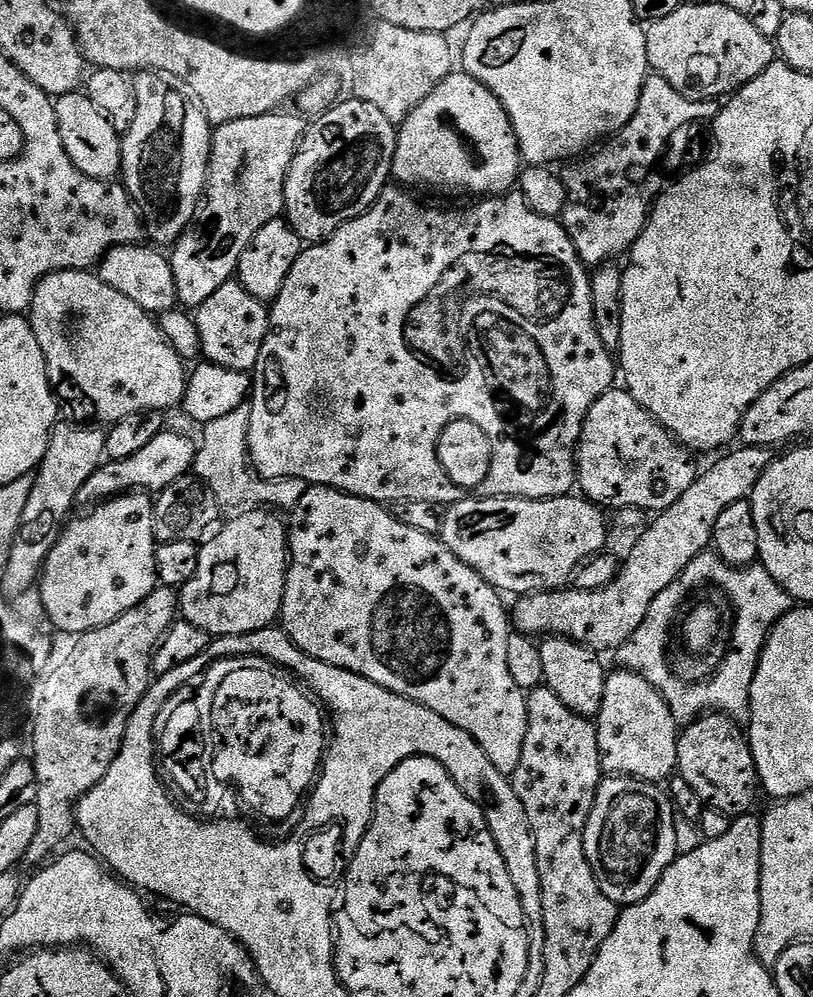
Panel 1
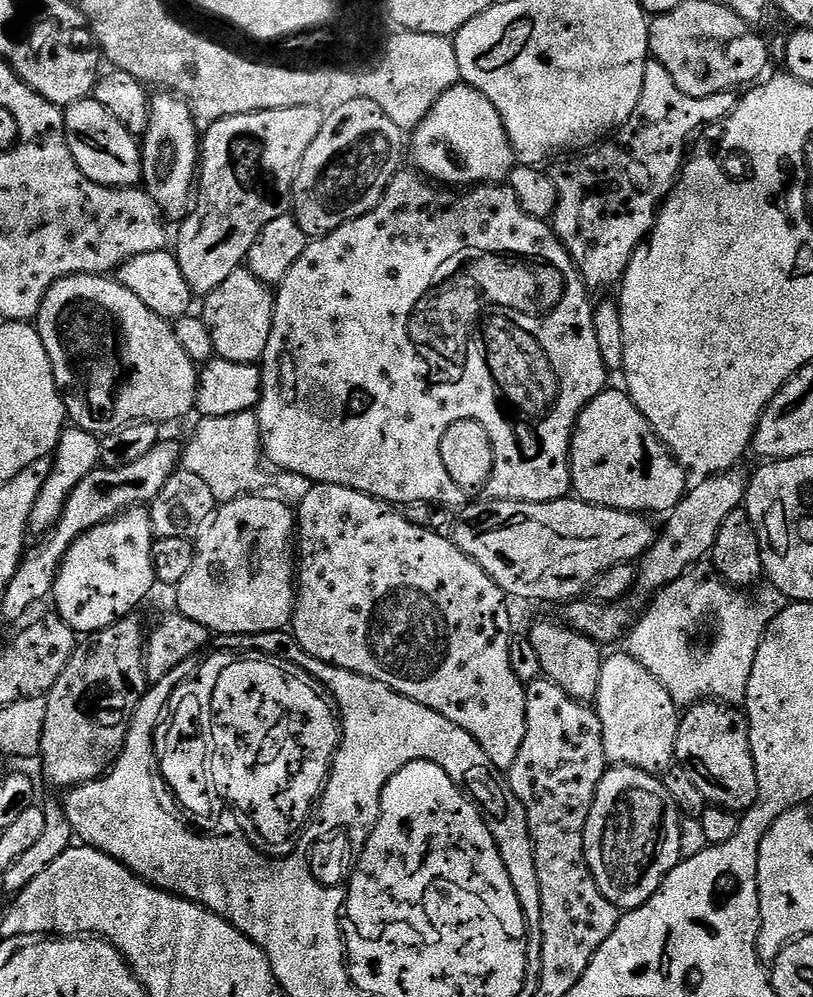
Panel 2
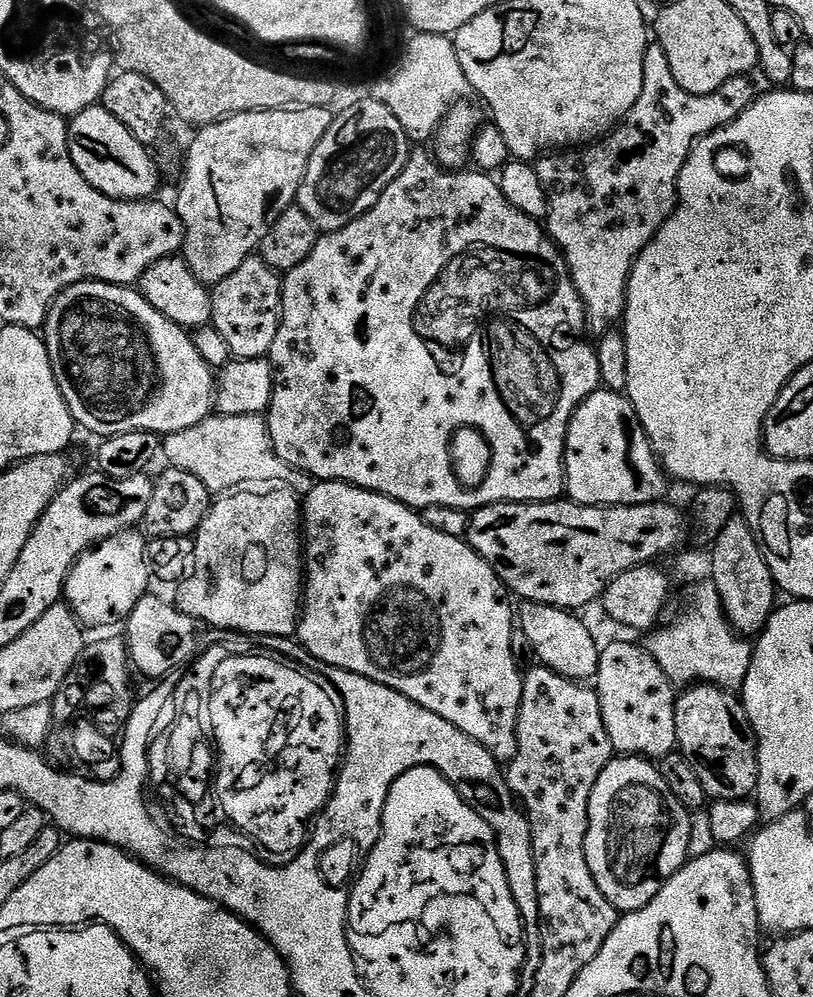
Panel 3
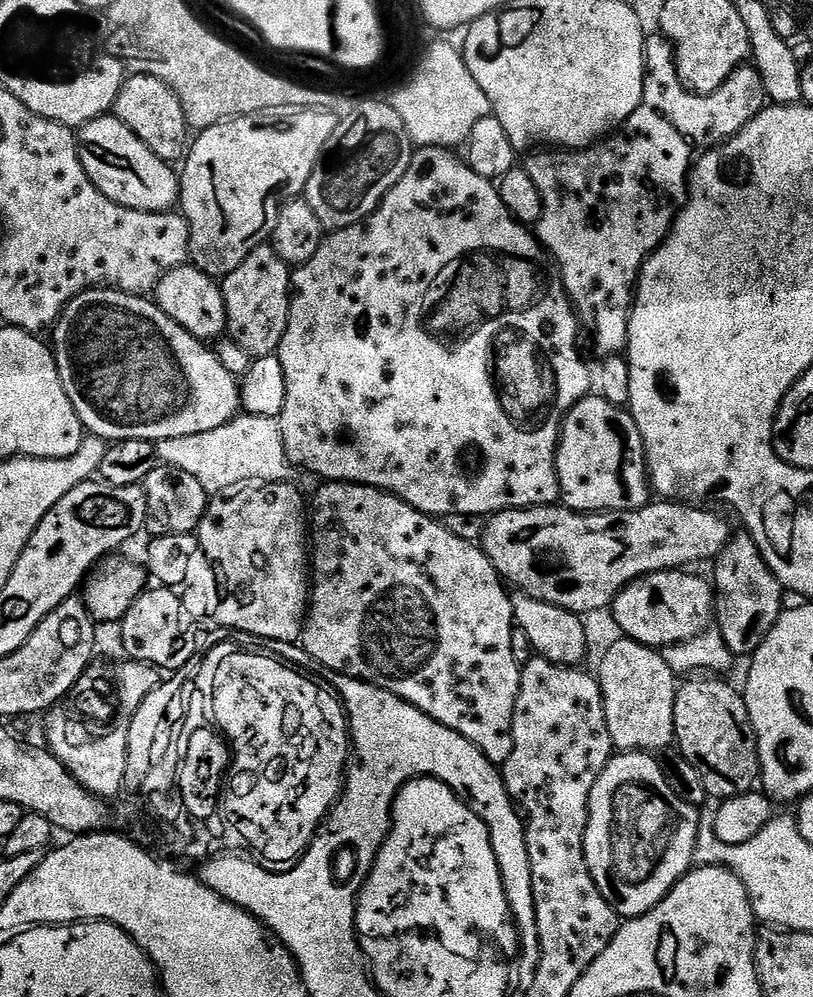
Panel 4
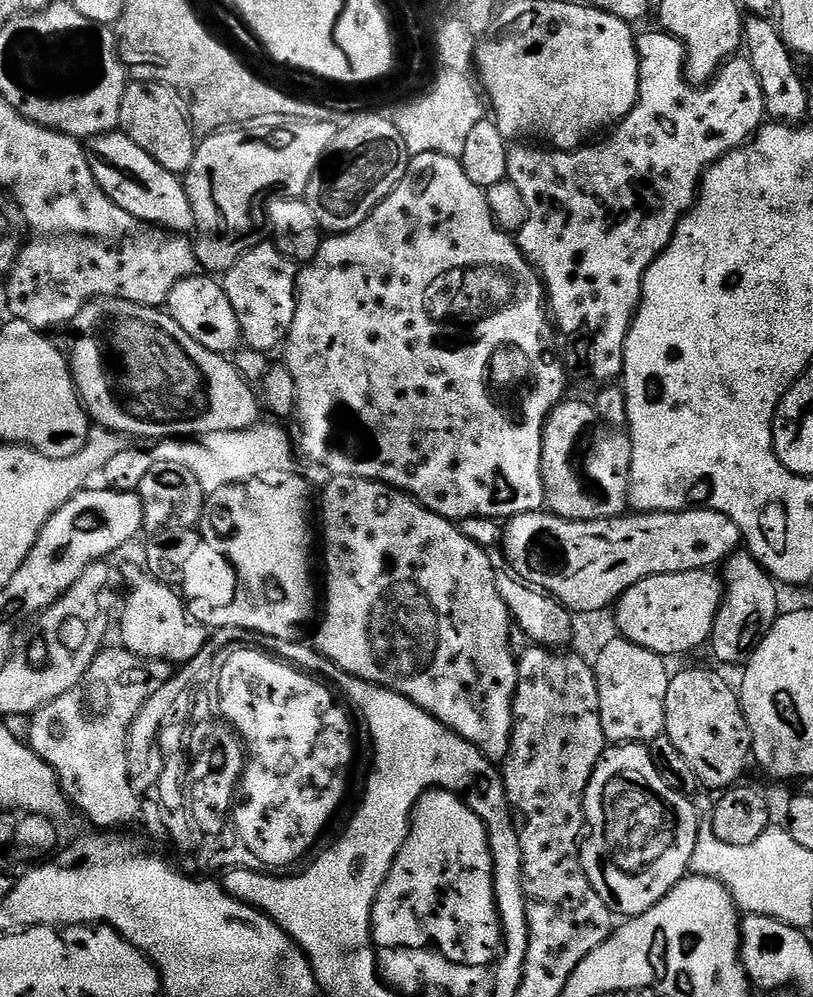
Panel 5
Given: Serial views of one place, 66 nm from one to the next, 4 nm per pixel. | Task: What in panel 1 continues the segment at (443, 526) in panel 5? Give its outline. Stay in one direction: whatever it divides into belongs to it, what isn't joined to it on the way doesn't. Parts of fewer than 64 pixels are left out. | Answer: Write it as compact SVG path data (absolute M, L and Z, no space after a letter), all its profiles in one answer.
M310 486L306 494L302 494L302 502L291 509L292 524L288 528L288 577L286 590L282 598L282 610L279 623L289 638L306 654L316 660L326 662L330 666L338 666L390 690L394 694L404 696L426 705L434 714L438 714L446 722L466 730L478 746L494 762L503 776L511 777L514 770L518 770L518 761L522 759L522 746L526 742L526 726L528 725L528 697L525 689L514 682L514 674L510 674L510 666L506 662L506 642L510 635L510 612L504 609L505 597L482 574L478 574L470 566L466 566L451 552L439 536L422 534L398 522L391 511L383 503L367 500L361 496L352 496L348 492L340 492L336 488L322 488Z

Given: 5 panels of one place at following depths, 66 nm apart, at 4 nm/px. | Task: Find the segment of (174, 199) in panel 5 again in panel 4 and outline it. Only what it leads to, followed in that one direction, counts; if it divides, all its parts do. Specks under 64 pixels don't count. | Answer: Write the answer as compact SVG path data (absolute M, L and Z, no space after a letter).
M115 114L102 115L79 128L76 149L90 182L110 202L139 212L170 212L179 205L180 178L173 165L158 158Z

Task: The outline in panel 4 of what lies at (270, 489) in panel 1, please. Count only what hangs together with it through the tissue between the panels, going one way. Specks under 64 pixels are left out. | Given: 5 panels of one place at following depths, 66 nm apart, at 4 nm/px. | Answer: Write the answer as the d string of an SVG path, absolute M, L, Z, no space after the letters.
M237 414L233 420L226 422L226 426L206 430L206 434L190 434L186 438L169 440L163 445L162 460L163 463L173 464L178 470L186 470L186 474L194 474L194 478L198 478L198 482L202 482L202 486L210 494L224 494L229 490L239 489L249 482L275 482L277 484L295 484L297 490L305 498L311 498L315 496L322 483L318 474L298 471L296 465L288 461L288 455L282 442L280 422L274 416L262 418L261 416Z

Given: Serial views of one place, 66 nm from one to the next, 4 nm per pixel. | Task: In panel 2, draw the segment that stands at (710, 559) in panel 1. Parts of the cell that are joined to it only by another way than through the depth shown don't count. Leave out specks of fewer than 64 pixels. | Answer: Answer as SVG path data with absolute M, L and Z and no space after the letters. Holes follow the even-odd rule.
M708 562L689 568L653 596L656 597L644 617L637 624L635 621L623 637L623 651L642 662L642 666L666 686L666 694L674 698L677 709L687 710L701 702L743 705L748 699L750 670L754 670L758 646L762 646L770 622L786 607L785 596L771 586L760 586L751 594L745 594L727 584ZM684 616L688 620L716 620L716 637L705 656L692 652L692 628L684 624Z

